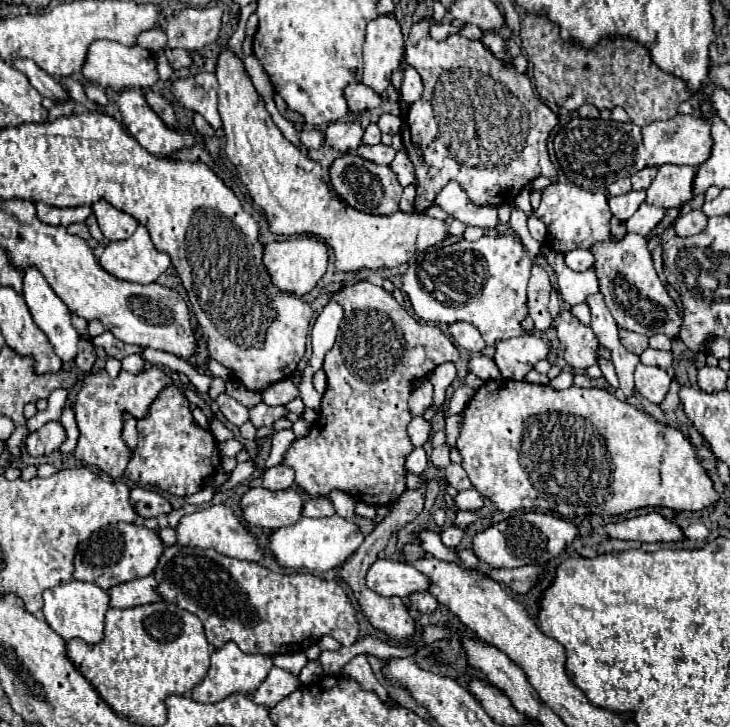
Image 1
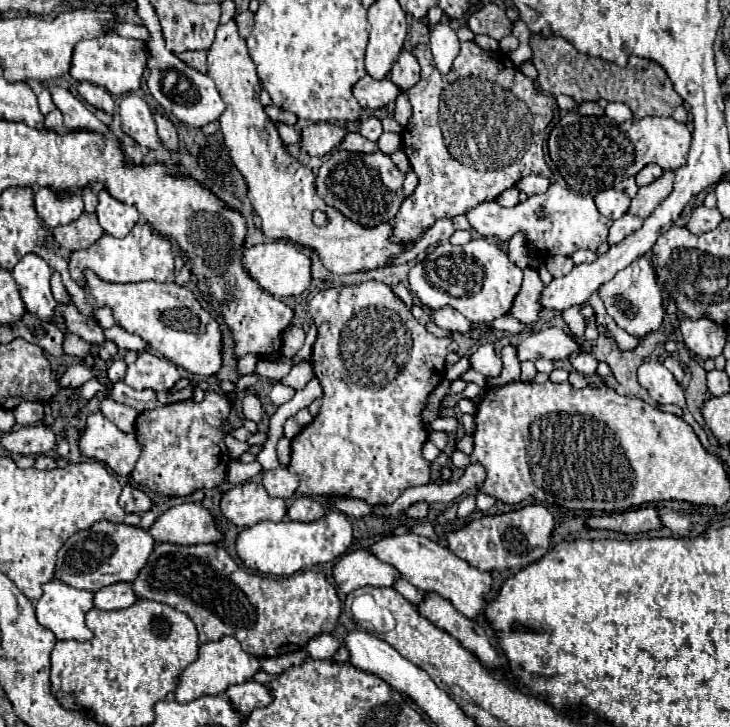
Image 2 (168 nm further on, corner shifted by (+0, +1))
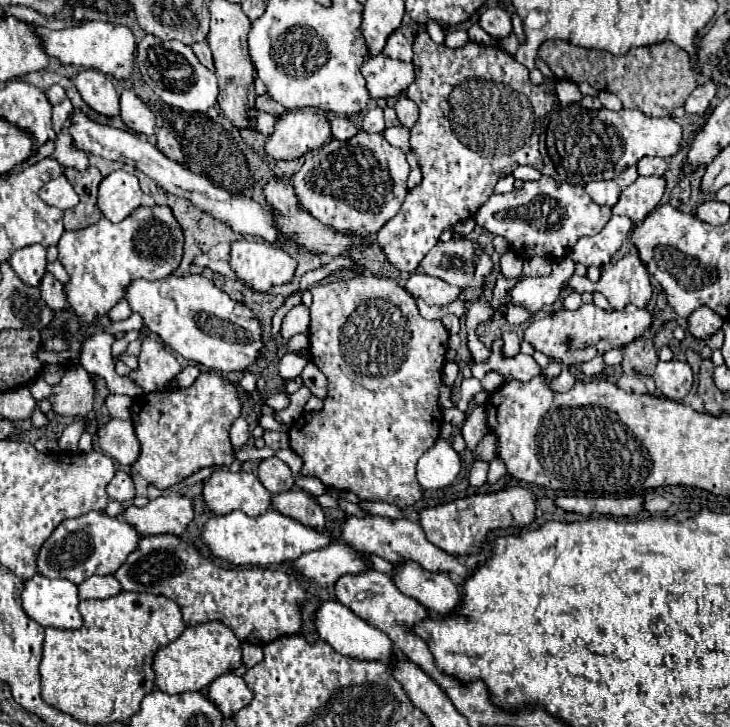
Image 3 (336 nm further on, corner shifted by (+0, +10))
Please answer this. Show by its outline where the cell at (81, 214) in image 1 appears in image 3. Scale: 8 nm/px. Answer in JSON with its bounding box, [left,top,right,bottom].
[40,176,78,210]

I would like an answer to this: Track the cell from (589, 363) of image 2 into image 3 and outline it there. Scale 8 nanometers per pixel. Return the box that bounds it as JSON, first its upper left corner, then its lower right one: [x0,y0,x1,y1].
[580,356,606,376]

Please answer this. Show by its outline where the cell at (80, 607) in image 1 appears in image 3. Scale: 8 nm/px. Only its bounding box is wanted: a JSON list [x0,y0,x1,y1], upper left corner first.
[20,576,82,628]

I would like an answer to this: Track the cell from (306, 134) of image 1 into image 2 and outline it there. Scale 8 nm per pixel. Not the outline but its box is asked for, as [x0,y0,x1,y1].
[278,123,300,145]

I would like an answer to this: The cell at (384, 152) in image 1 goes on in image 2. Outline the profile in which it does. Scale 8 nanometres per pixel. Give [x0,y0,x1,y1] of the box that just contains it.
[340,133,378,153]

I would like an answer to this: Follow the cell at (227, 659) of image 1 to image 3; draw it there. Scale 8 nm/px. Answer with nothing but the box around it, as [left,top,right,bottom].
[152,620,242,694]

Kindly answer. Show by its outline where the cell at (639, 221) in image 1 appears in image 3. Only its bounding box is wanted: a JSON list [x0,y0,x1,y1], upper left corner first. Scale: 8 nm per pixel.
[570,216,632,266]

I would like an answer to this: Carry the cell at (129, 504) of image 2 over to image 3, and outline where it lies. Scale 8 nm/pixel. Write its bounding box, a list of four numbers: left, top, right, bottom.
[106,470,134,502]

